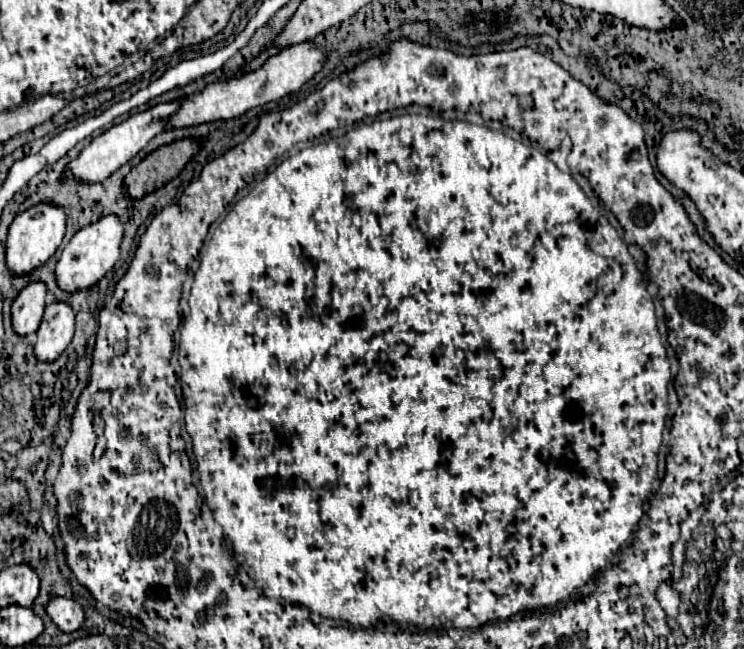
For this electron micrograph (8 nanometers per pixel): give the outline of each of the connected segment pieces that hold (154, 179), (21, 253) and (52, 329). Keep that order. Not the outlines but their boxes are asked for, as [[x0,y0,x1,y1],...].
[[123,139,199,197],[5,205,65,275],[35,303,75,363]]

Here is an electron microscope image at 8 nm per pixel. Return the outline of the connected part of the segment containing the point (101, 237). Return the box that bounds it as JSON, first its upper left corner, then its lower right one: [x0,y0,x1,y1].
[55,215,123,293]

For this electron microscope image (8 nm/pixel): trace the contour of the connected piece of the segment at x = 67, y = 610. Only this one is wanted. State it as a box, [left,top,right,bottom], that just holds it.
[45,597,85,633]

